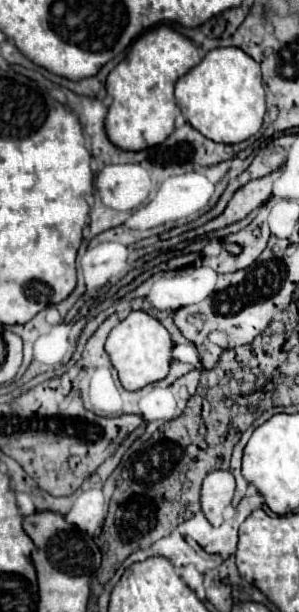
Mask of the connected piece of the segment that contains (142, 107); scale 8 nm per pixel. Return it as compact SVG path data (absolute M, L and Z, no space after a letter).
M158 26L144 32L130 46L126 58L108 74L106 92L112 96L112 104L104 120L108 140L128 152L140 152L162 144L172 134L178 114L174 84L200 60L202 56L198 54L198 48L170 26Z

